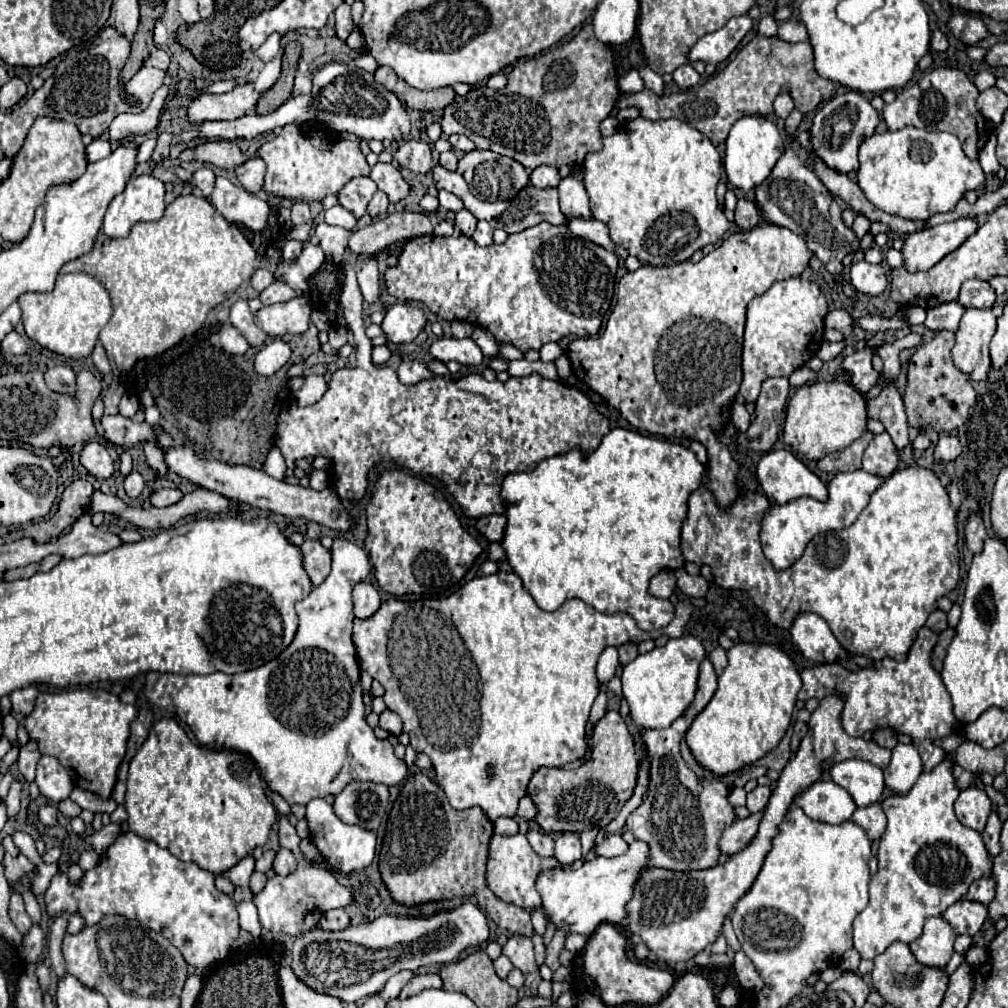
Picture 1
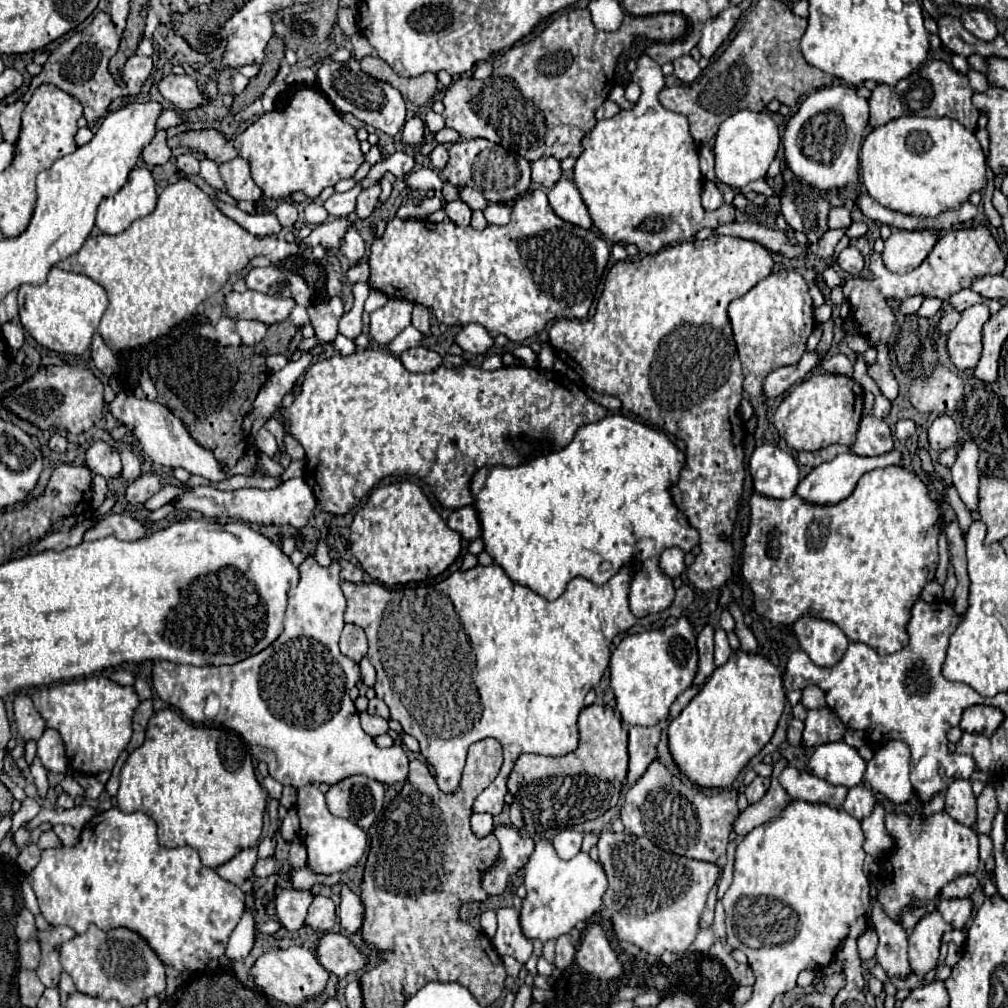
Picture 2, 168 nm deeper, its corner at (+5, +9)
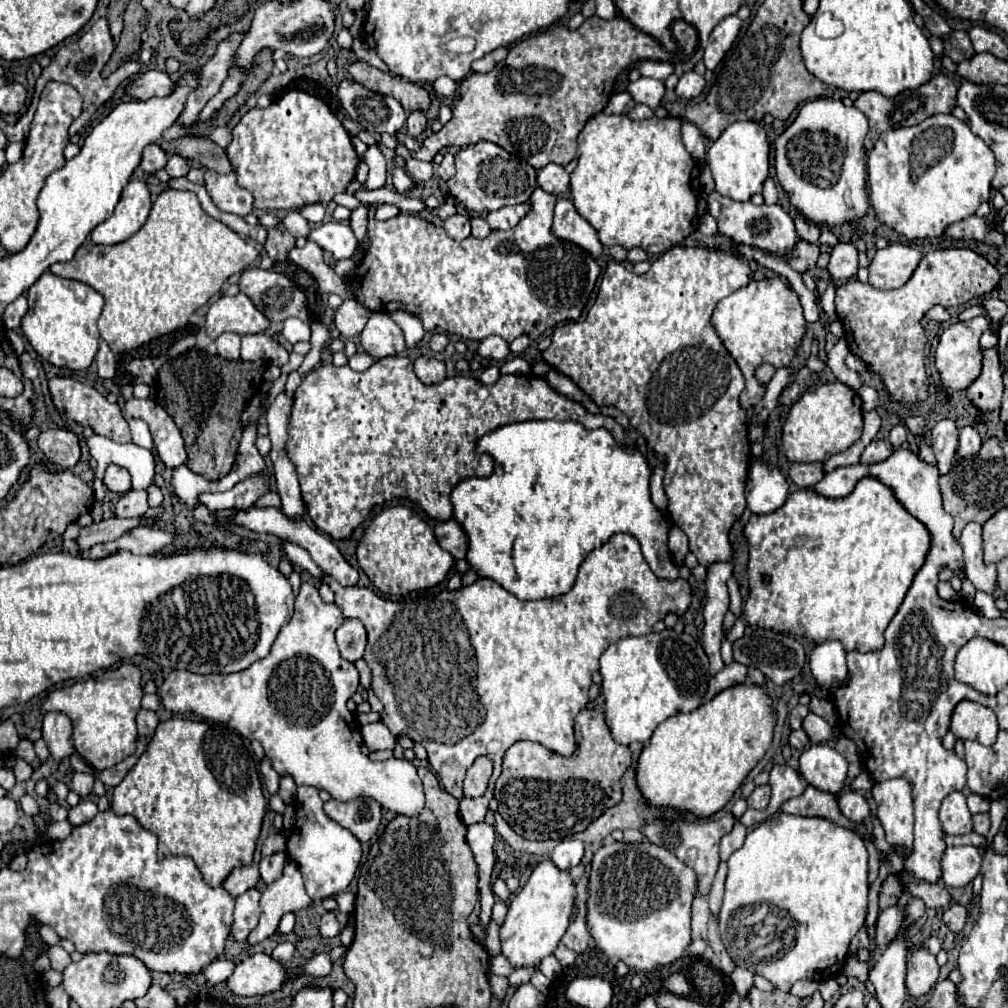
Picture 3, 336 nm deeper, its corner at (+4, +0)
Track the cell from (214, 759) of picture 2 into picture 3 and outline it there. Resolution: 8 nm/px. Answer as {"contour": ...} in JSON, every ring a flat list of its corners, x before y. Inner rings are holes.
{"contour":[[170,717,158,725,148,749,140,755,122,783,114,787,112,795,112,811,116,815,132,815,144,829,156,833,158,859,168,855,192,857,210,887,220,887,234,867,252,863,267,805,256,765,244,751,240,735,228,735,224,727,182,717]]}

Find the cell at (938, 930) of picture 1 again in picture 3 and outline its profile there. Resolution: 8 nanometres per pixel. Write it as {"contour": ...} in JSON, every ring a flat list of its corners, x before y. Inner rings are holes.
{"contour":[[918,949,908,957,908,973,906,973,906,989,910,997,922,997,930,993,938,979,938,963,932,953,926,949]]}

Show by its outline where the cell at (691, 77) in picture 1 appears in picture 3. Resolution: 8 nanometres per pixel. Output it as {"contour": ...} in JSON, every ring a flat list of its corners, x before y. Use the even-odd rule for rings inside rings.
{"contour":[[686,71,676,85,676,95,680,99,696,99,704,91,704,87,706,87,706,81,702,75,694,71]]}

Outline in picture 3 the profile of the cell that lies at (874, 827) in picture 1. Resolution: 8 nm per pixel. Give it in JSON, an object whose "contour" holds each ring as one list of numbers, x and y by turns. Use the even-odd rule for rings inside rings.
{"contour":[[844,791,840,795,840,811,856,821,856,823,866,823,870,821,870,807,868,807,868,801,864,795,856,793,856,791]]}

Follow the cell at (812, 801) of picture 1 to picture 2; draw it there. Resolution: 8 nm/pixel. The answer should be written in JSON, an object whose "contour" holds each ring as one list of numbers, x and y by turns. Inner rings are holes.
{"contour":[[785,768,779,776,779,782,793,800,827,804,833,808,841,808,841,802,845,800,847,794,845,786,833,786,819,776,809,772,799,772,797,768]]}

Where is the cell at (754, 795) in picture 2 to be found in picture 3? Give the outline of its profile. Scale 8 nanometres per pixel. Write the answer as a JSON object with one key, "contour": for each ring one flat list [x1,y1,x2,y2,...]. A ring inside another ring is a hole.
{"contour":[[768,785,756,787,754,793,746,799,746,803,748,803,748,807,752,807,752,809,760,809,760,811,766,809,768,803,770,803,770,787,768,787]]}

